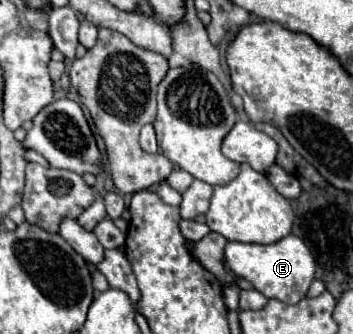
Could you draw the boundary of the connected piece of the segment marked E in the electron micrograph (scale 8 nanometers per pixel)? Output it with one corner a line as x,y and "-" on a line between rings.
288,235
270,245
250,245
250,243
226,243
224,249
226,267
238,275
248,279
254,289
258,289
268,299
280,299
284,303
298,303
304,299
312,279
314,279
314,257
304,241
296,235

